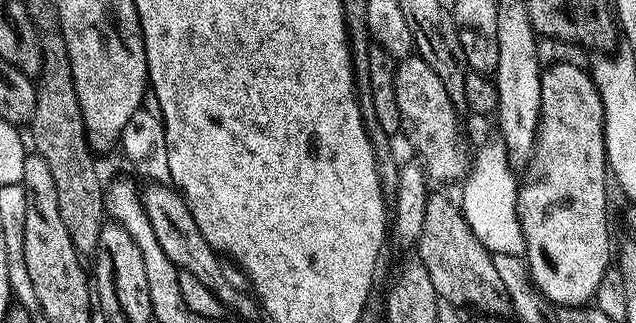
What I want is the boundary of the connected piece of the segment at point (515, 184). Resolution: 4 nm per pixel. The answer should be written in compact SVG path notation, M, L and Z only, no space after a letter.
M497 140L483 145L474 153L470 173L461 186L463 198L459 200L459 207L465 221L471 226L472 233L479 242L482 242L490 255L523 256L525 253L526 242L517 210L519 182L512 171L514 172L514 169L509 162L509 152L505 148L504 141Z

